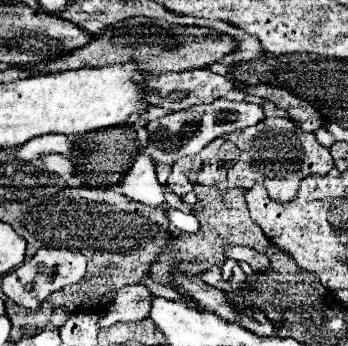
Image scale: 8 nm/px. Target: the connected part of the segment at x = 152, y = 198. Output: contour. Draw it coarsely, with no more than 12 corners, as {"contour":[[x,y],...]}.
{"contour":[[138,153],[116,193],[144,205],[168,209],[178,225],[178,211],[166,203],[150,155]]}

